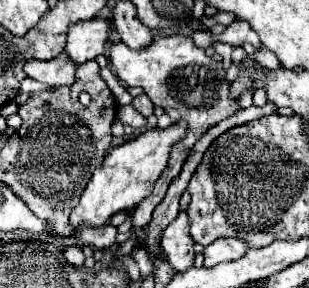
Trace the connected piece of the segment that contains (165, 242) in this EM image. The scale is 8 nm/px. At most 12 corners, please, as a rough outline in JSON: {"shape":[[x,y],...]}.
{"shape":[[181,209],[161,249],[175,271],[193,267],[189,215]]}

